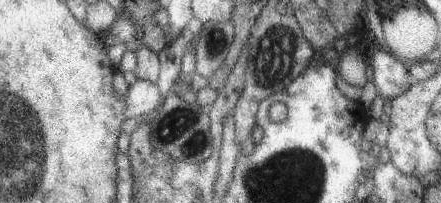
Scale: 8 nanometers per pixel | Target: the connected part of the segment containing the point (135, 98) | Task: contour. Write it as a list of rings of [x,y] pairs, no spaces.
[[[146,80],[134,82],[124,94],[124,98],[126,98],[126,108],[124,108],[126,120],[142,116],[142,114],[154,114],[154,110],[158,108],[162,100],[158,84],[146,82]]]

